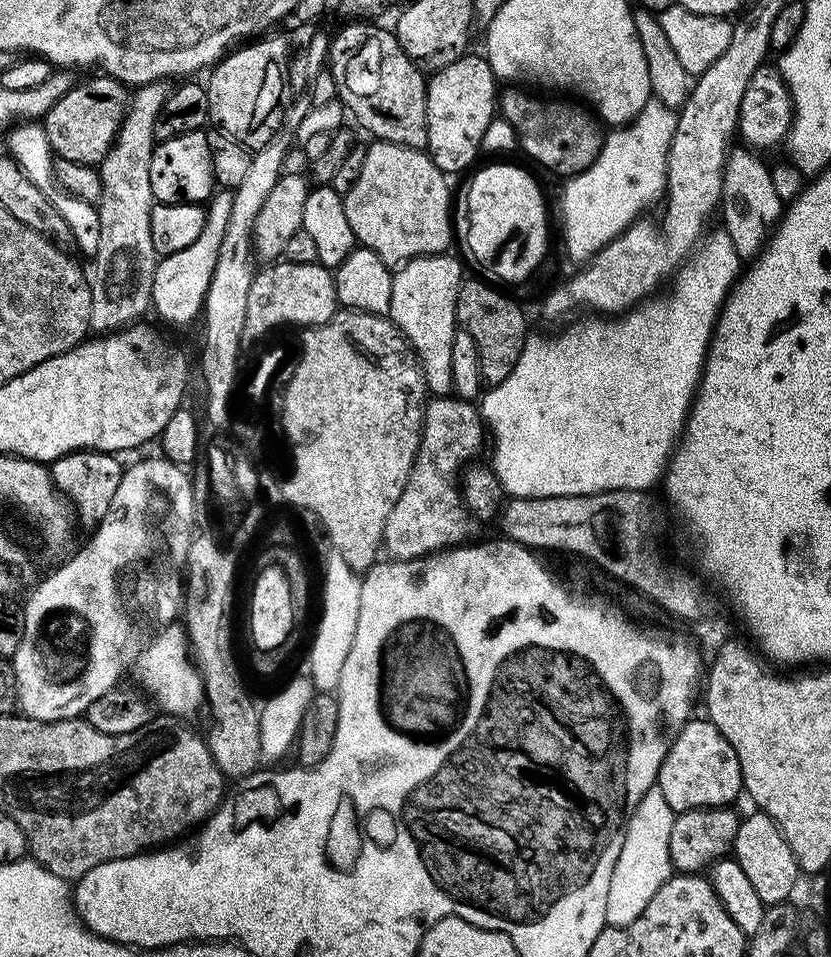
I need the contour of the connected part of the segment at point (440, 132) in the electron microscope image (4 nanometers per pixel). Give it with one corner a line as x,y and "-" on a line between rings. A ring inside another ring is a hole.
466,54
454,62
450,62
450,66
431,73
427,77
427,81
427,154
434,162
434,166
438,166
438,170
445,174
460,172
463,168
468,167
468,169
471,169
477,163
477,161
475,162
476,155
481,155
482,152
482,134
486,134
486,126
490,126
490,122
498,112
498,81
496,75
493,74
492,67
489,66
487,59
483,55
472,56
472,54

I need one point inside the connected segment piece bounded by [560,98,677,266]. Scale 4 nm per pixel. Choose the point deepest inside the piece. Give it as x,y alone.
631,172

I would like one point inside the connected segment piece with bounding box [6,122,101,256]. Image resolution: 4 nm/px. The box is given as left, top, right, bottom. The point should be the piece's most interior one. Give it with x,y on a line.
27,141

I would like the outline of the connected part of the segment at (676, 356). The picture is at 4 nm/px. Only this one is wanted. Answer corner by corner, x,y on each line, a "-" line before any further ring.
724,227
714,228
697,243
688,259
676,269
667,285
668,292
661,291
636,307
628,309
627,312
613,315
611,318
605,318
600,314
588,314
585,315
587,316
585,320
573,319
571,321
573,324
557,336
533,335
524,343
522,358
518,358
518,366
514,366
510,378
506,378
506,382
489,387
483,393
478,404
480,414
484,417
487,431
491,435
492,432
496,435
496,453
493,454
492,460
490,459
490,467
500,479
500,485
509,497
534,499
556,495
594,495
595,492
623,488
642,491
652,490
655,484
657,487
661,483
673,451
685,431
688,414
692,410
692,400
696,397
696,388
700,385
700,375
704,372
704,357
708,355
712,332
720,318
720,309
724,307
724,301
727,300
728,293
732,291
736,281
742,276
742,261
738,250
734,250
734,238
730,238

